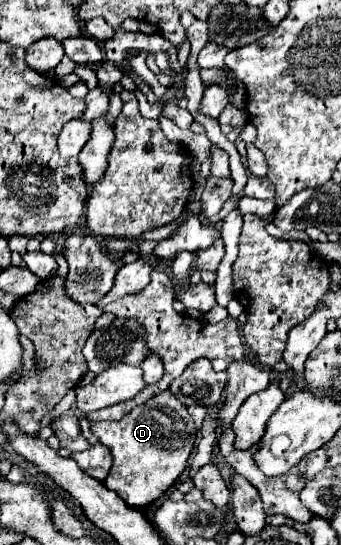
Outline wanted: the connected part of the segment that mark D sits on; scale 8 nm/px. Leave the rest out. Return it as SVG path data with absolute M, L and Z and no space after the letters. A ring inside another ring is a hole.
M170 390L136 406L116 422L90 422L92 434L110 448L114 464L104 484L134 508L144 508L160 498L184 472L196 440L196 426L184 404Z

